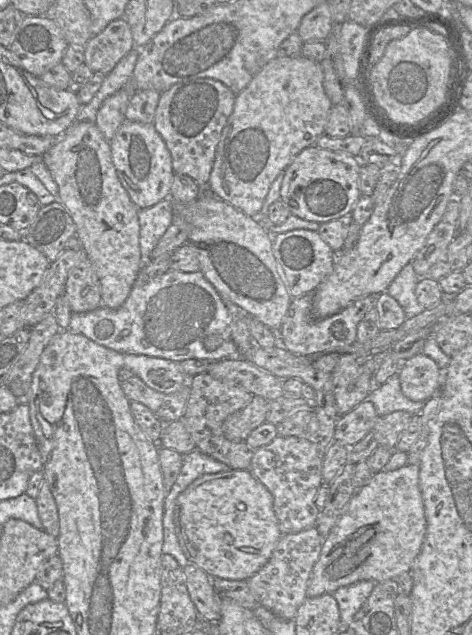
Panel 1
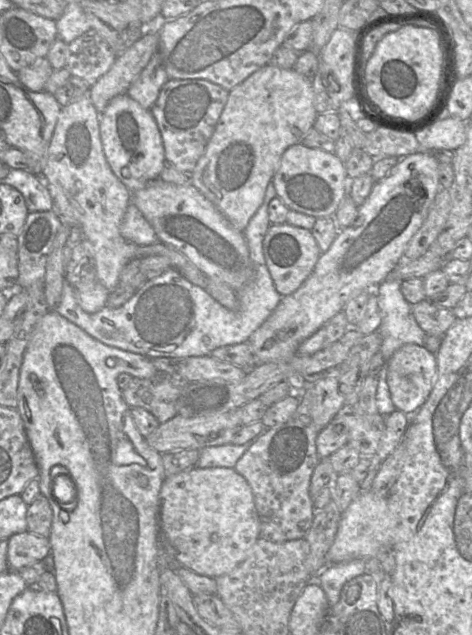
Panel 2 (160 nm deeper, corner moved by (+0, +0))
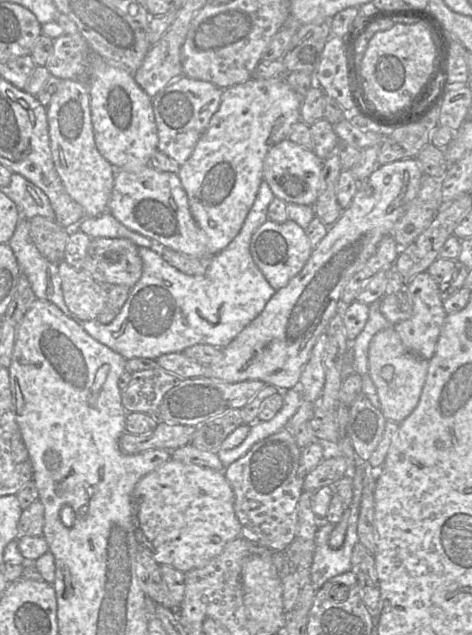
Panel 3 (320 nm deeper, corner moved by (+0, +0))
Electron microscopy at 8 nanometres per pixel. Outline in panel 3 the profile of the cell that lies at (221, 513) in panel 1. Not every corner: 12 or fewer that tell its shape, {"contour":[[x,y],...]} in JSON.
{"contour":[[170,458],[131,495],[139,552],[183,573],[241,536],[224,472]]}

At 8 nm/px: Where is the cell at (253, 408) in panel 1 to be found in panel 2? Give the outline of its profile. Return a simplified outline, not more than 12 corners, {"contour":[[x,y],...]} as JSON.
{"contour":[[236,410],[176,415],[145,440],[160,454],[231,444]]}

